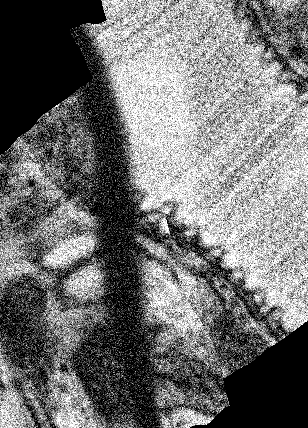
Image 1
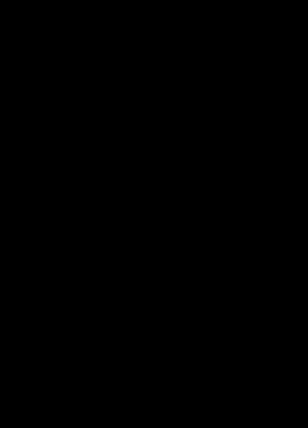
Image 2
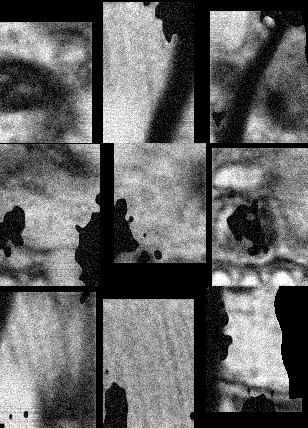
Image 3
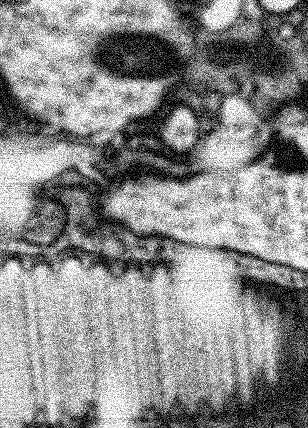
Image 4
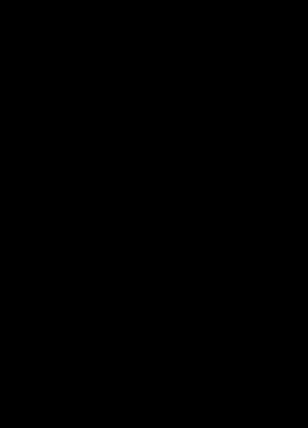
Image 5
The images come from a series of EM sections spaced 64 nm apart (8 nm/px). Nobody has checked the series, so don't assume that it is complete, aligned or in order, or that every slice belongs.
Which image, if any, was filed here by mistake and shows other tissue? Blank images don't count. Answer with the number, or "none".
none

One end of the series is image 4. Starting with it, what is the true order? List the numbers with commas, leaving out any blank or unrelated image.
4, 3, 1

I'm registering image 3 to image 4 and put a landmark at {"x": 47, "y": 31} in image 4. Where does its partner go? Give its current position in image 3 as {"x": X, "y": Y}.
{"x": 160, "y": 158}

